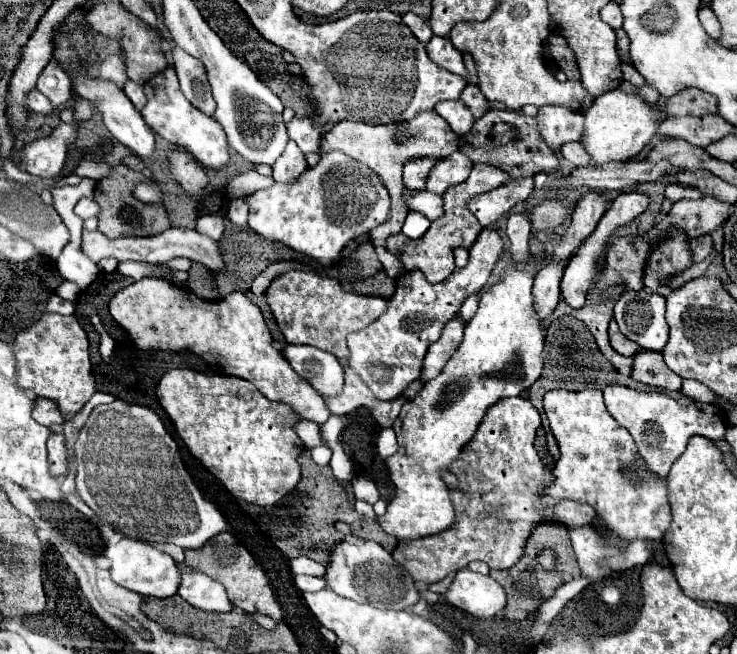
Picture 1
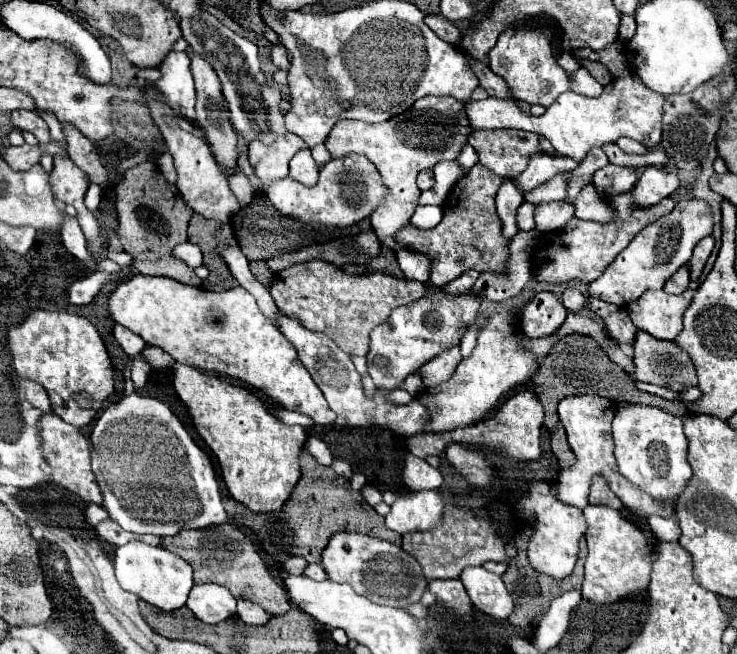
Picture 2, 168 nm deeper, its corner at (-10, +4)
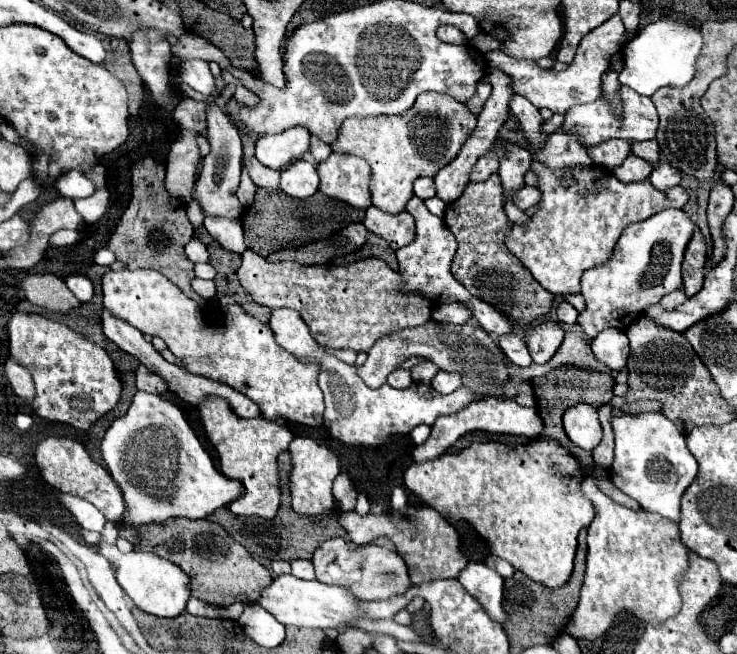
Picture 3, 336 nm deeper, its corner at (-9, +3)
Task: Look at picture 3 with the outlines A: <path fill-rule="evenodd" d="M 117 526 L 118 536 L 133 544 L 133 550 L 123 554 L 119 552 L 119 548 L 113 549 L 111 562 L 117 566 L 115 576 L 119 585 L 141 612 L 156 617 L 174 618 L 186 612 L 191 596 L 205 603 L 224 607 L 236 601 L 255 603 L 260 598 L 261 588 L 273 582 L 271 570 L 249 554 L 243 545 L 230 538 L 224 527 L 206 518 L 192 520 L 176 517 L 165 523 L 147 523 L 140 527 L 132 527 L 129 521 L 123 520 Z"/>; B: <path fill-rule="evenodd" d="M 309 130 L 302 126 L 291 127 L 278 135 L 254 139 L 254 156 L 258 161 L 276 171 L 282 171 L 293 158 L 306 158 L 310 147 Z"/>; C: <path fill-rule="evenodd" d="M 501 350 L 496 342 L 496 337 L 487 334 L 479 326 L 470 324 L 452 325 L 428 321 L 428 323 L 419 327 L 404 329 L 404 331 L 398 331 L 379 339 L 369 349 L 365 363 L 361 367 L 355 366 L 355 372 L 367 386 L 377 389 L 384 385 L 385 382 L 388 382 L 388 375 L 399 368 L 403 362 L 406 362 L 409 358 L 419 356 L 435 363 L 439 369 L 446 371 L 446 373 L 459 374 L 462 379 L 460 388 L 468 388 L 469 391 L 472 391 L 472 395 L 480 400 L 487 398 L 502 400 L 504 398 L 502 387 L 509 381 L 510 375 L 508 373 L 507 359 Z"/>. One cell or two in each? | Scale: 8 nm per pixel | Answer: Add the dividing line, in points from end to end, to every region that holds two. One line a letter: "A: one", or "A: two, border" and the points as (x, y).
A: two, border (133, 550), (152, 551), (176, 564), (188, 575), (192, 595)
B: one
C: one

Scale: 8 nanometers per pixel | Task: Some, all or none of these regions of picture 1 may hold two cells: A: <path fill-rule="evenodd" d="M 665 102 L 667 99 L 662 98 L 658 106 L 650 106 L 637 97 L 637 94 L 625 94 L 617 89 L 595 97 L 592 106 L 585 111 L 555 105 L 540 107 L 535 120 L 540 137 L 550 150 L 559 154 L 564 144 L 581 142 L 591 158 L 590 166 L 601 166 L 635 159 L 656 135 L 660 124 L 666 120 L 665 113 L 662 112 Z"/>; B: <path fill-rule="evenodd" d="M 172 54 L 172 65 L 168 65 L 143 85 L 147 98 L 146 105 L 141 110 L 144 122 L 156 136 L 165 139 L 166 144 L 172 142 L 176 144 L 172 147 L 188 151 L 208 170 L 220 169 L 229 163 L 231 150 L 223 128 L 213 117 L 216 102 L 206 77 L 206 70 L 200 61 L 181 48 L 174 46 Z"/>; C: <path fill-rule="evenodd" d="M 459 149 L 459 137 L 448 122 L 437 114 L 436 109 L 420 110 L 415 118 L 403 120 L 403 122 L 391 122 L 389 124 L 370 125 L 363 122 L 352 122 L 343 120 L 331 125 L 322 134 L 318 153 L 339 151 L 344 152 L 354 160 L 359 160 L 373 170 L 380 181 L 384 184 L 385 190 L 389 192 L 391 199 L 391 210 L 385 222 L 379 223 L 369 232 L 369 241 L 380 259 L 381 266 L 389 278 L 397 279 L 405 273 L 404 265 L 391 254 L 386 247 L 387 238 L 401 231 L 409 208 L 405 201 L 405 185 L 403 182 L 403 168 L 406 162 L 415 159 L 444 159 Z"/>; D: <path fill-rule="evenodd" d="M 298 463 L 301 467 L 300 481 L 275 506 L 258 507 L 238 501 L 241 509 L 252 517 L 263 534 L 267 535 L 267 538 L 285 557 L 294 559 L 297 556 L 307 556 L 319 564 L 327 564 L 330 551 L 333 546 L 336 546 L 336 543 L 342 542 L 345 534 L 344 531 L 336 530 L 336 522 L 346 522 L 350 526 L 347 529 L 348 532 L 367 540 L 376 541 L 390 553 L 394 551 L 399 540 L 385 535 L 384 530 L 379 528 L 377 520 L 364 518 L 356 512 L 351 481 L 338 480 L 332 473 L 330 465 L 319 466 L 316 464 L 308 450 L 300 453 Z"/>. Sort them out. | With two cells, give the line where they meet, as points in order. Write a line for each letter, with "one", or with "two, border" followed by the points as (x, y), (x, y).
A: two, border (585, 111), (583, 126), (581, 141)
B: two, border (172, 64), (183, 95), (197, 109), (212, 117)
C: one
D: one

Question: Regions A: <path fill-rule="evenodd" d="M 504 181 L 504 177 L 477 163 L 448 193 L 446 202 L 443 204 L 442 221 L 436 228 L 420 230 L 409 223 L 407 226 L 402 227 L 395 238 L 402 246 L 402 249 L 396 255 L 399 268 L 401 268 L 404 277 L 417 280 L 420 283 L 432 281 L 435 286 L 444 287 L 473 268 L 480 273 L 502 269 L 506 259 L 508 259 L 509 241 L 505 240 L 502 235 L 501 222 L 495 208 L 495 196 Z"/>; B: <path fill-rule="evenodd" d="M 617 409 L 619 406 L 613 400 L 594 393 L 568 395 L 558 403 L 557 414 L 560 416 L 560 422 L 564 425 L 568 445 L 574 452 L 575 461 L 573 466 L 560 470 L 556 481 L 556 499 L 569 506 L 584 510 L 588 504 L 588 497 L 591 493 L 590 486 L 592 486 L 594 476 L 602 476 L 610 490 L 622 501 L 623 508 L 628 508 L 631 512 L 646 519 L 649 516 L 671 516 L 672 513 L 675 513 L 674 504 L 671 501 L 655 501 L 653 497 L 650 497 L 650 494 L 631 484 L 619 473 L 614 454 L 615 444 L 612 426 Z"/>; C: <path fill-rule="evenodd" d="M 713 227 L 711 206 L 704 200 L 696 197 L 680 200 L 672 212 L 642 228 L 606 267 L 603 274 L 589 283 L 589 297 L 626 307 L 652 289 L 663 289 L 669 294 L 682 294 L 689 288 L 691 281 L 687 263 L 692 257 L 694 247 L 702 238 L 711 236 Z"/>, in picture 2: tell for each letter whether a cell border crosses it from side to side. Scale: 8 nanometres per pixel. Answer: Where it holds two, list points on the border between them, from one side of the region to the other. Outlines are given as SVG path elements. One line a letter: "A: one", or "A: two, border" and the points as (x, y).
A: two, border (402, 248), (405, 247), (422, 253), (429, 260), (429, 280)
B: one
C: two, border (686, 265), (682, 265), (664, 283), (663, 288)

